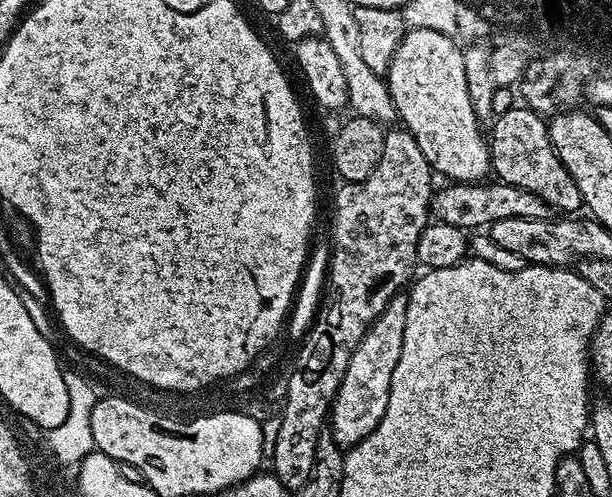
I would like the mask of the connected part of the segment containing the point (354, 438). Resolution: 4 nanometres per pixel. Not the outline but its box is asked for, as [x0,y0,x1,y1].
[331,295,408,450]

